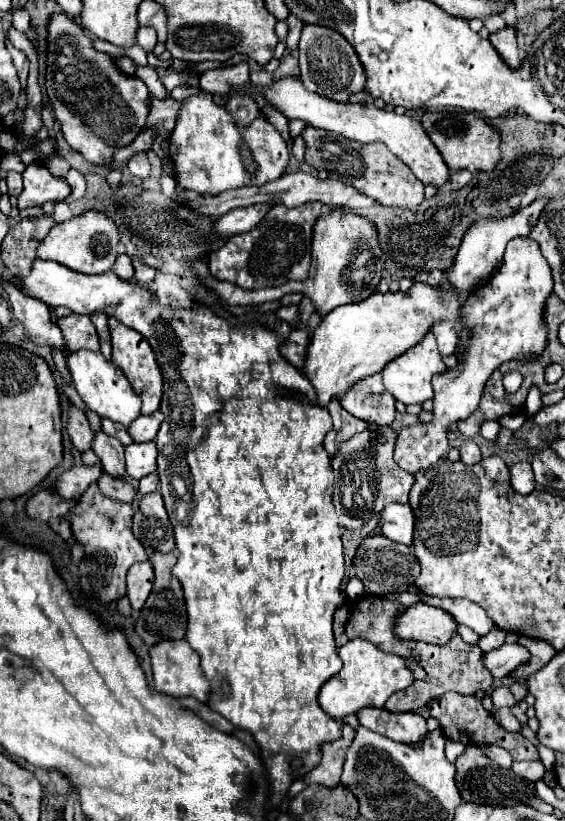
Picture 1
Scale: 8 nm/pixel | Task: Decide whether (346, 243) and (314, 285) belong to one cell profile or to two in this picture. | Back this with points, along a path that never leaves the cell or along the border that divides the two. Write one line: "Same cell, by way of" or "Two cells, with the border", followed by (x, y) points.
Same cell, by way of (326, 267)

